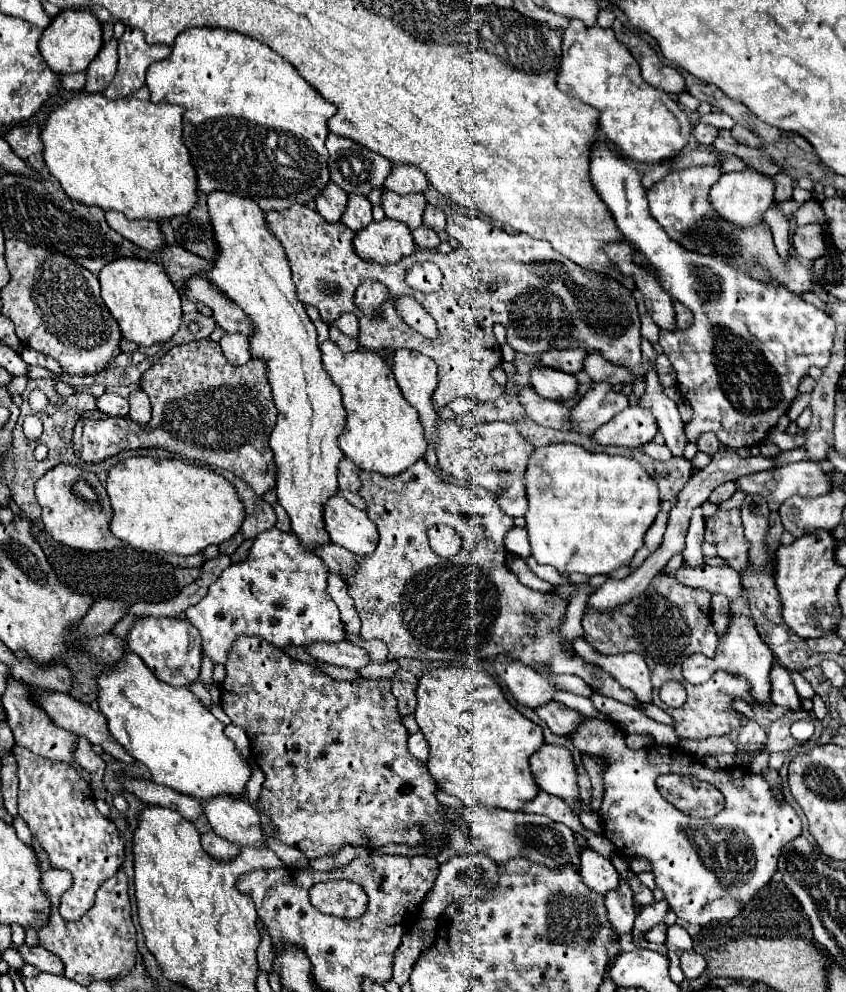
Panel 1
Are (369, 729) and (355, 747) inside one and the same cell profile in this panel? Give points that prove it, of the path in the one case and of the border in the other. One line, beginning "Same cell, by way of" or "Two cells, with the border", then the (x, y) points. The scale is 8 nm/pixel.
Same cell, by way of (354, 733)

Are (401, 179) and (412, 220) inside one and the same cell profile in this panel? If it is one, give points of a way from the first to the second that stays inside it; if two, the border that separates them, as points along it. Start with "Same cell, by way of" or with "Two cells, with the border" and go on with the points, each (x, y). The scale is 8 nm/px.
Two cells, with the border (383, 190), (393, 191), (394, 193), (398, 193), (398, 195), (409, 195), (412, 193), (425, 194)

